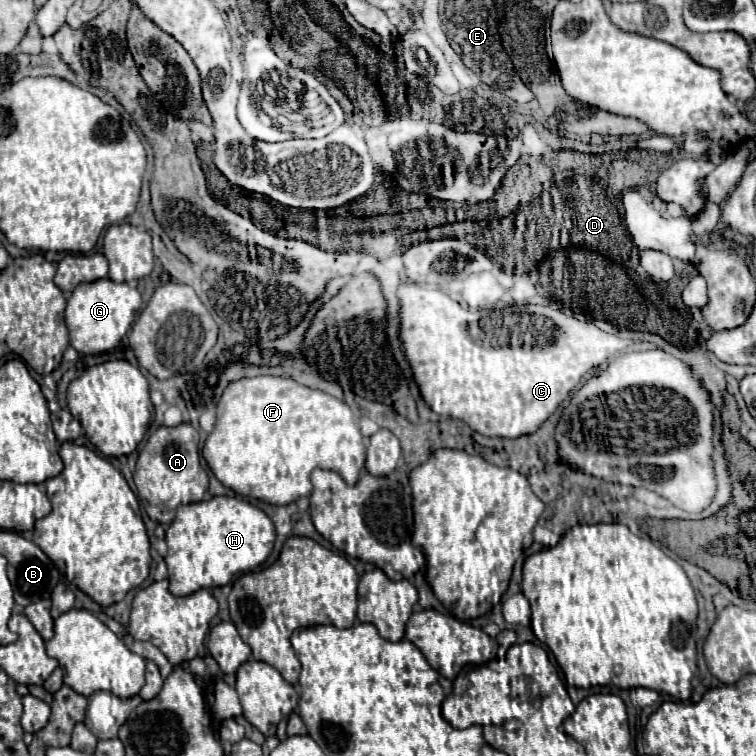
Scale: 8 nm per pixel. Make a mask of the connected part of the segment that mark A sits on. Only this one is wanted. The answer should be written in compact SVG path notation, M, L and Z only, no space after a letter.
M190 424L178 426L160 426L140 450L136 468L134 468L134 484L138 490L138 498L148 516L160 524L170 524L174 520L174 512L178 504L190 504L204 498L208 490L208 474L200 466L198 454L198 430Z

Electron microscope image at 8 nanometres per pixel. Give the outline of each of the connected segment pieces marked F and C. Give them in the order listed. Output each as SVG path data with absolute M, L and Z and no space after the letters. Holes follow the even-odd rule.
M254 376L230 382L224 388L216 410L216 426L204 442L202 456L206 458L214 476L236 494L258 498L276 506L292 504L312 492L310 474L314 468L330 468L338 472L348 484L358 482L366 460L366 444L356 424L354 412L344 402L344 394L334 398L322 390L302 386L292 378Z
M404 284L398 288L398 298L402 344L424 400L436 414L458 418L472 430L492 438L520 438L536 432L570 396L586 372L604 364L616 352L636 344L636 340L608 334L592 322L566 320L550 306L506 306L502 310L490 310L480 322L480 314L464 310L448 294L434 288ZM492 312L510 312L510 322L506 318L502 320L502 316L498 322Z

